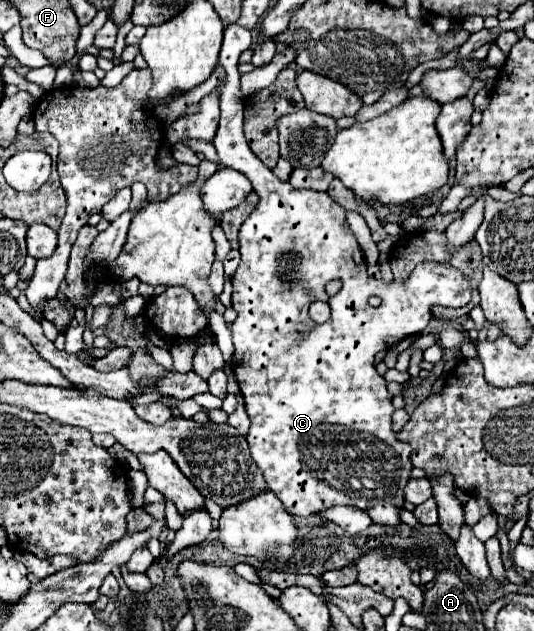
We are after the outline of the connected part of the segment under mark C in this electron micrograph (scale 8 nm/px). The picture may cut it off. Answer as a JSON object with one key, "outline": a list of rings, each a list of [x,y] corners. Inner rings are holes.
{"outline":[[[232,23],[230,27],[224,29],[224,43],[222,43],[222,51],[220,51],[220,65],[226,69],[228,79],[226,79],[226,85],[224,85],[222,93],[220,93],[220,111],[222,113],[220,113],[220,125],[218,125],[218,131],[216,131],[216,137],[214,137],[214,147],[218,151],[220,163],[226,165],[226,167],[236,169],[240,173],[244,173],[250,179],[250,183],[252,183],[252,187],[254,187],[254,191],[258,193],[258,199],[260,199],[256,209],[250,213],[250,217],[240,227],[238,241],[240,241],[242,261],[240,261],[240,265],[238,265],[238,269],[236,269],[236,273],[232,277],[232,285],[234,285],[232,307],[238,311],[238,317],[232,323],[232,337],[234,337],[234,347],[236,347],[232,367],[234,367],[234,375],[236,375],[236,381],[238,381],[242,397],[244,397],[246,413],[250,417],[250,429],[248,429],[246,441],[250,445],[250,453],[252,453],[254,463],[258,465],[258,469],[266,477],[268,489],[272,489],[280,497],[280,501],[282,501],[282,505],[284,505],[284,509],[288,513],[308,517],[312,513],[320,513],[322,509],[328,509],[328,507],[334,507],[334,505],[352,505],[352,507],[368,511],[368,515],[372,517],[374,523],[380,523],[380,525],[398,525],[400,523],[398,511],[404,505],[404,487],[406,487],[406,481],[410,479],[410,469],[412,469],[412,463],[410,463],[410,445],[398,441],[394,431],[392,431],[392,413],[394,413],[392,395],[386,391],[384,377],[380,377],[376,373],[376,369],[374,369],[374,357],[376,357],[378,351],[390,349],[392,345],[396,345],[404,337],[422,333],[424,327],[430,321],[430,309],[434,305],[444,305],[444,307],[454,307],[454,309],[456,307],[464,307],[470,301],[470,283],[468,283],[468,279],[458,269],[454,269],[450,265],[430,263],[430,261],[416,265],[414,273],[406,281],[384,281],[384,279],[368,277],[364,253],[362,253],[360,243],[356,241],[356,237],[350,231],[350,225],[346,221],[346,209],[342,205],[338,205],[328,193],[318,193],[318,191],[310,191],[310,189],[294,189],[290,183],[284,183],[278,177],[274,177],[274,173],[252,153],[252,149],[246,143],[244,131],[242,131],[242,111],[244,111],[244,105],[242,105],[242,99],[240,99],[238,57],[240,57],[242,51],[250,49],[250,45],[252,45],[252,31],[248,27]],[[332,279],[340,279],[344,285],[338,291],[338,295],[328,297],[326,291],[324,291],[324,285],[328,281],[332,281]],[[314,301],[324,301],[332,309],[330,319],[326,323],[322,323],[322,325],[312,325],[312,321],[308,317],[308,307]]]}

